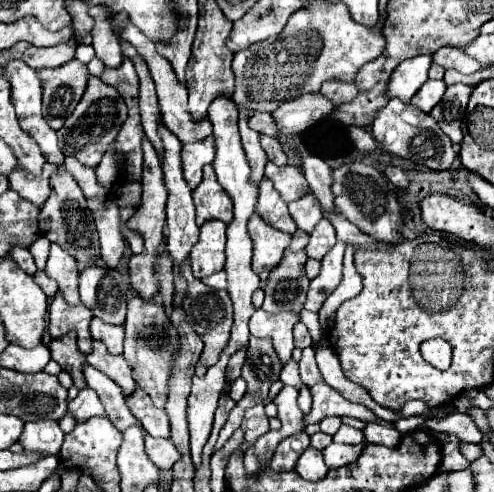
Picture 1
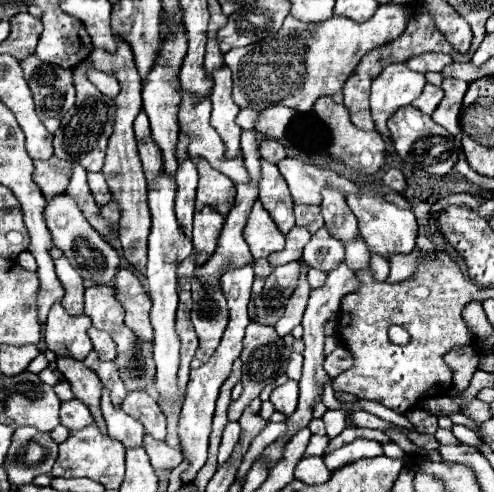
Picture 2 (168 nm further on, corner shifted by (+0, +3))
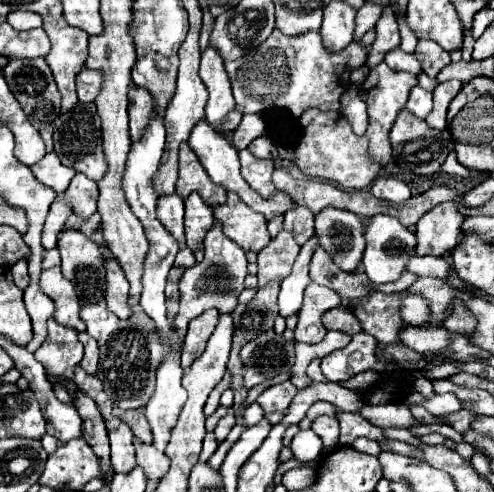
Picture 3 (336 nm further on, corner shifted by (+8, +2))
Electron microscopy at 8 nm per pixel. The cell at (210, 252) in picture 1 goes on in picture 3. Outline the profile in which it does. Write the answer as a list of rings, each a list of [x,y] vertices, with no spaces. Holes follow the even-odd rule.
[[[192,193],[184,199],[184,225],[186,225],[186,245],[188,249],[194,253],[196,261],[202,261],[202,245],[204,245],[204,237],[206,233],[212,229],[214,225],[214,217],[212,217],[212,209],[200,199],[198,193]]]

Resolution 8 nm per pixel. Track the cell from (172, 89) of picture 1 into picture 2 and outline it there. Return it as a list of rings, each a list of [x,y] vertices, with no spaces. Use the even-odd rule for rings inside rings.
[[[180,88],[180,96],[182,96],[182,100],[180,100],[180,106],[178,106],[178,126],[180,126],[180,132],[190,138],[188,156],[190,158],[196,158],[196,156],[206,158],[212,168],[230,176],[230,180],[234,184],[242,184],[244,180],[248,180],[248,172],[244,172],[244,160],[240,160],[240,156],[236,160],[224,160],[224,142],[220,140],[216,130],[210,126],[210,110],[212,110],[210,108],[210,98],[198,100],[192,92],[182,90],[182,88]]]

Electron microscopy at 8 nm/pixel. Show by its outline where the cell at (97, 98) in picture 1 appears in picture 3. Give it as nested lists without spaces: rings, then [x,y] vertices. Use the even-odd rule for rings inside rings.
[[[78,103],[70,113],[60,115],[54,121],[54,151],[56,155],[78,173],[84,173],[92,181],[100,181],[108,169],[100,143],[100,117],[94,103]]]

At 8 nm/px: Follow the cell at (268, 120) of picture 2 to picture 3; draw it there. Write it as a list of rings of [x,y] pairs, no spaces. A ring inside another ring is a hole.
[[[244,115],[244,117],[242,117],[242,123],[238,125],[238,129],[232,133],[232,145],[234,145],[238,151],[242,151],[242,149],[246,149],[256,137],[264,135],[264,129],[266,129],[266,125],[264,125],[264,121],[262,121],[260,115]]]

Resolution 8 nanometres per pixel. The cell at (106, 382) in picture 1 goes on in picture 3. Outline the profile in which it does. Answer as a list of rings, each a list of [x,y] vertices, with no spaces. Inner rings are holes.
[[[122,425],[116,431],[108,433],[110,445],[112,445],[112,467],[114,473],[130,473],[136,467],[136,457],[134,457],[134,435],[128,429],[128,425]]]

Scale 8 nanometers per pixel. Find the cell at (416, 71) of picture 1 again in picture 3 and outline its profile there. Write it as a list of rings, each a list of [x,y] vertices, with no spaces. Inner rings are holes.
[[[378,63],[368,79],[360,85],[360,93],[362,93],[362,99],[364,103],[368,105],[368,117],[370,117],[370,123],[368,123],[368,131],[366,131],[366,137],[370,141],[370,147],[368,147],[368,155],[378,163],[378,165],[388,165],[390,157],[392,157],[392,145],[390,145],[390,139],[388,139],[388,133],[396,121],[396,115],[398,111],[406,105],[408,101],[408,93],[410,89],[418,85],[416,81],[416,75],[412,73],[402,73],[402,71],[394,71],[390,69],[386,63]]]

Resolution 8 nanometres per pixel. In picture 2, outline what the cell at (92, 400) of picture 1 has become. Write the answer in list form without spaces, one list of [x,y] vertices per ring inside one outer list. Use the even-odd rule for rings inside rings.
[[[68,400],[68,402],[62,402],[62,408],[60,408],[60,420],[66,428],[70,428],[72,432],[88,426],[94,422],[88,406],[80,400]]]

